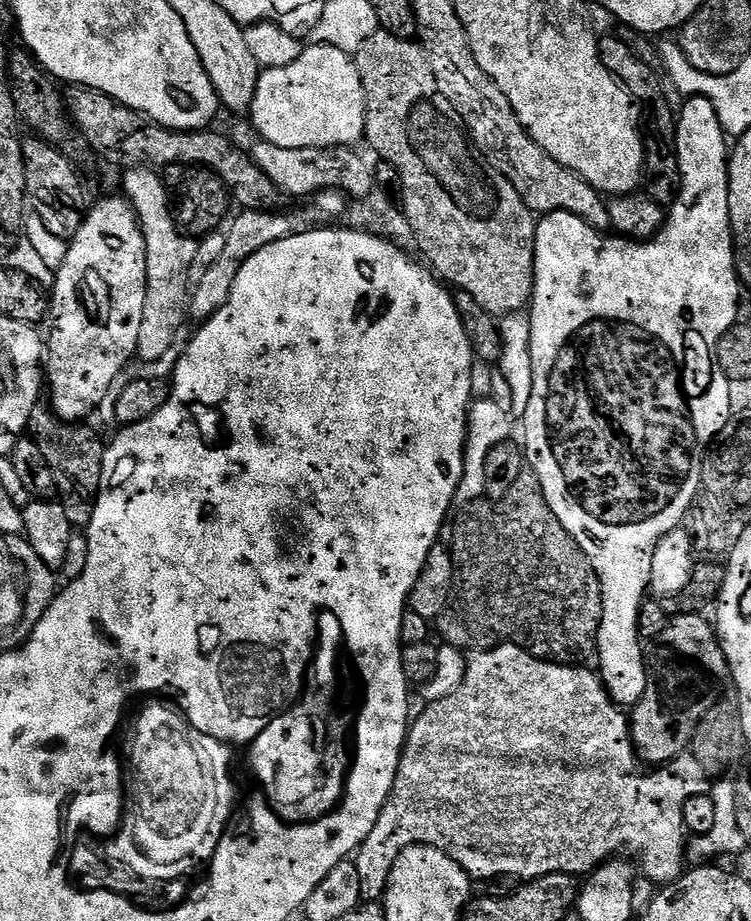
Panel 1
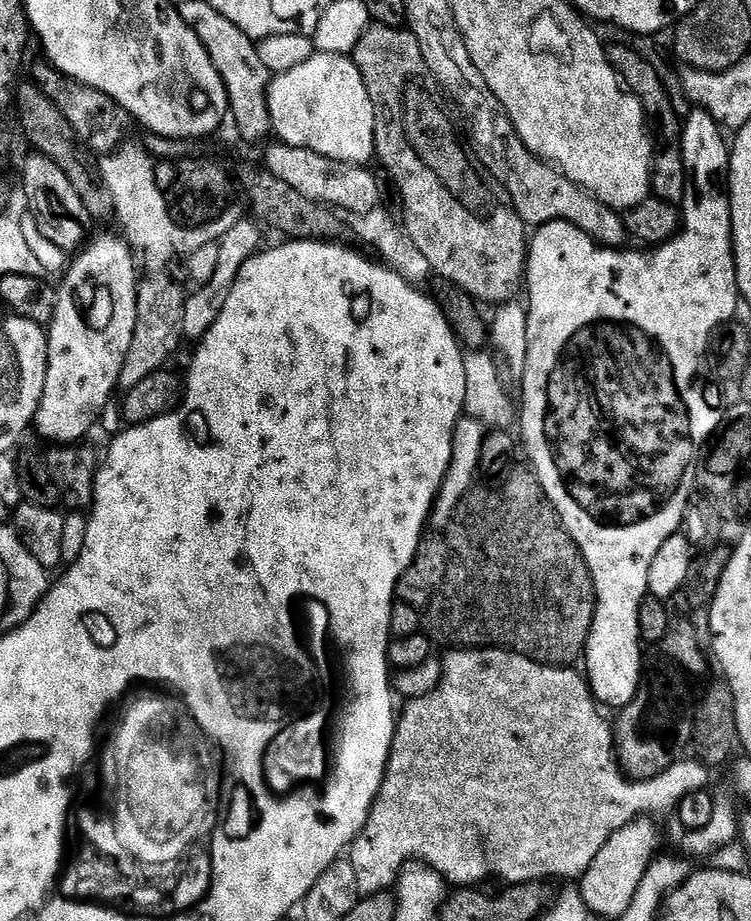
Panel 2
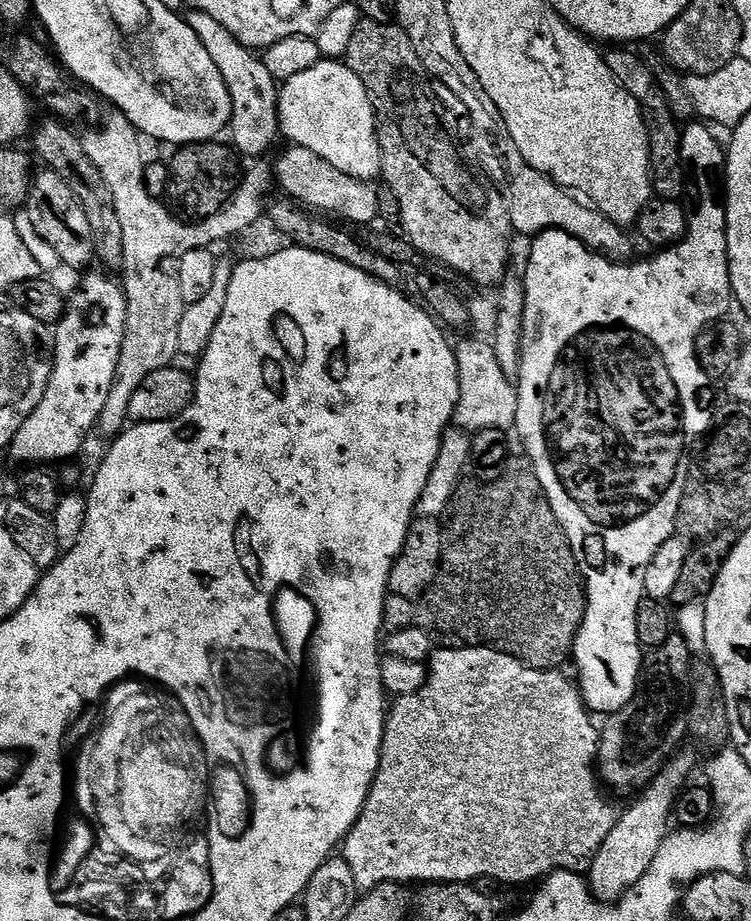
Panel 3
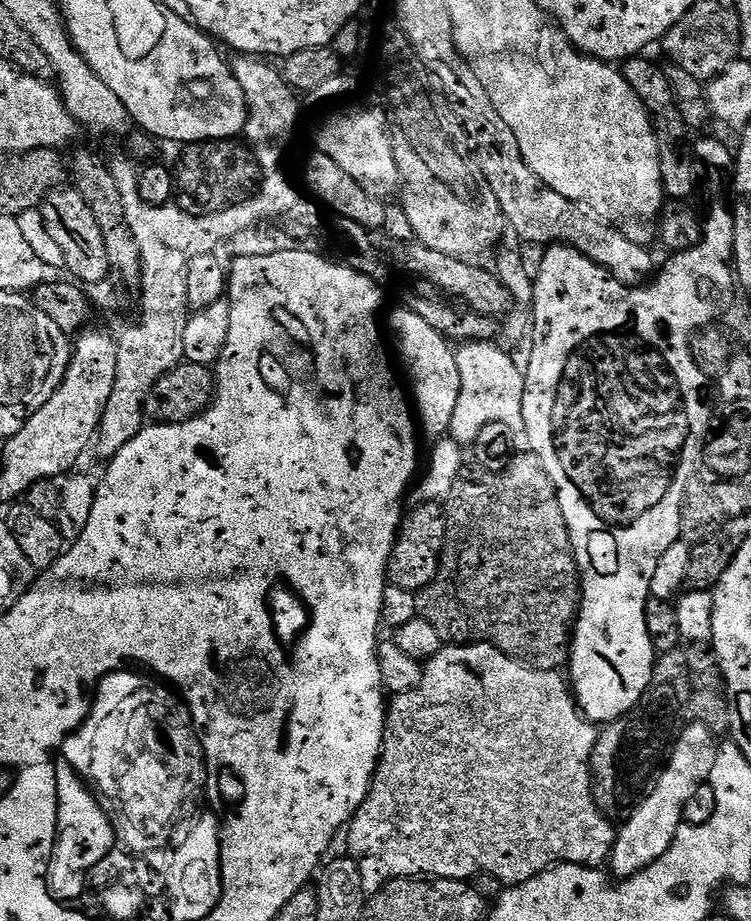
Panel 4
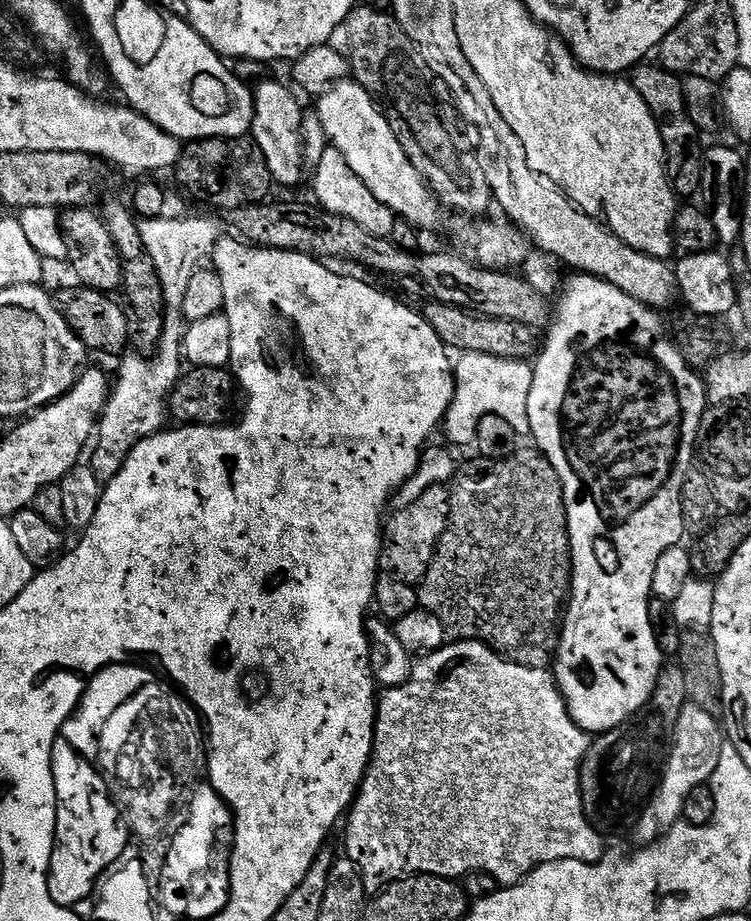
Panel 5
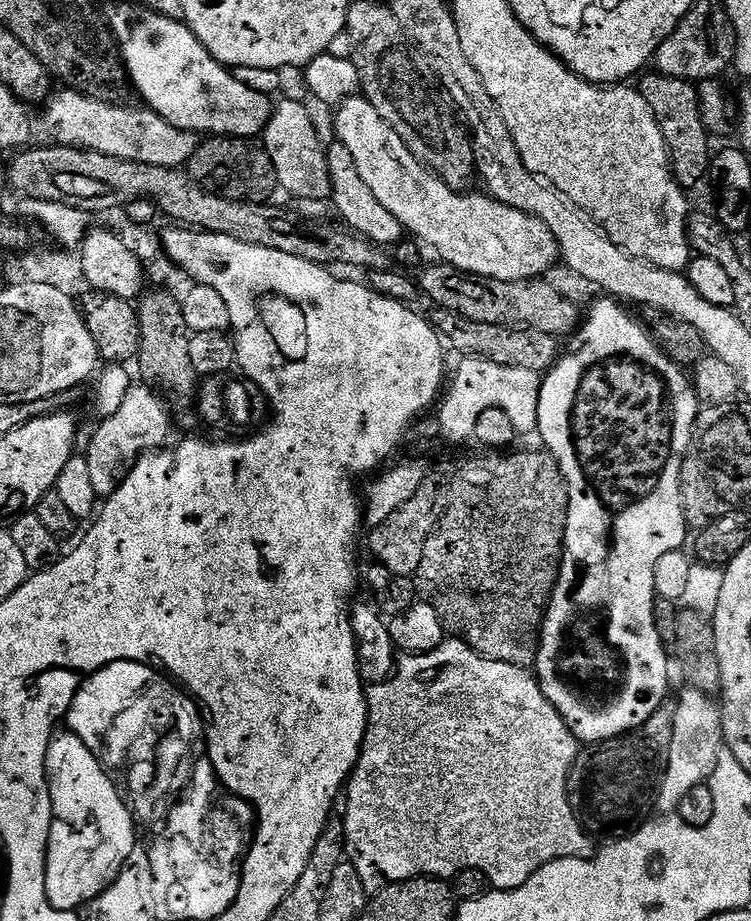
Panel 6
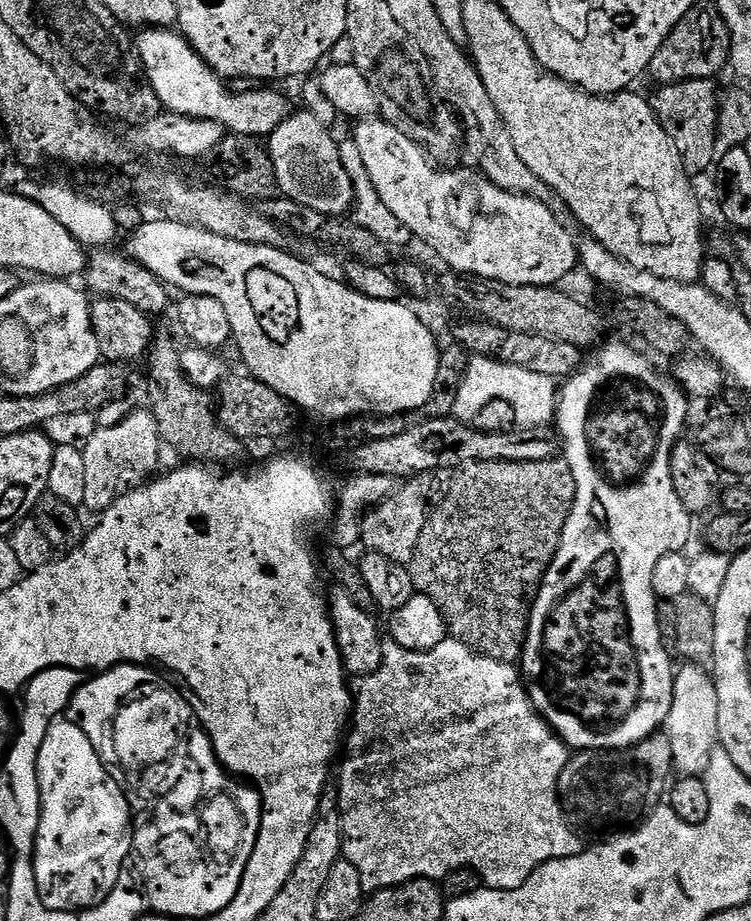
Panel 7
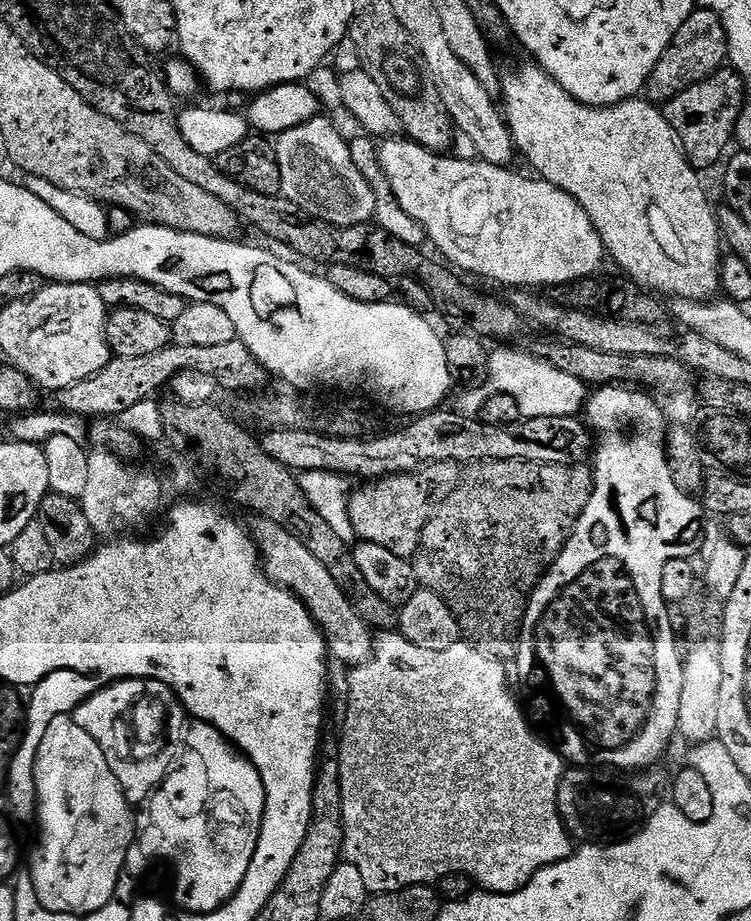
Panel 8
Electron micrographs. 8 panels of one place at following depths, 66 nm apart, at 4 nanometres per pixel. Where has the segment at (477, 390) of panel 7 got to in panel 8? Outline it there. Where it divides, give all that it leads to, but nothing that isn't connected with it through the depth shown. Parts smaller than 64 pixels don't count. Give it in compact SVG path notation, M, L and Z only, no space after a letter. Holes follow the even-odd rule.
M500 346L488 357L486 385L488 390L508 393L518 403L523 419L530 417L576 416L585 407L588 397L587 385L580 379L565 374L543 358L535 358L528 352L515 352L512 346Z

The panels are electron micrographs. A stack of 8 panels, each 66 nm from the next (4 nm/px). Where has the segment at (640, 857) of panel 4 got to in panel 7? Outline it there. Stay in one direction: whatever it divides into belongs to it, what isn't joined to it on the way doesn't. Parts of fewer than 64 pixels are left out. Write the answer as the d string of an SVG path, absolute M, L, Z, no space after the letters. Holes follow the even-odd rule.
M684 666L676 672L674 702L668 715L667 735L672 738L672 763L680 776L703 777L712 751L720 744L718 690L703 667Z

